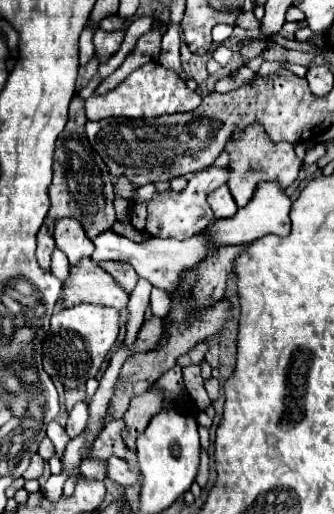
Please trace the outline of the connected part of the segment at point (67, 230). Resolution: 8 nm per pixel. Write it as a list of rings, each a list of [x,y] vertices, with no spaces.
[[[60,219],[54,227],[54,239],[60,251],[66,253],[70,265],[76,265],[82,257],[92,255],[94,243],[86,237],[76,219]]]

